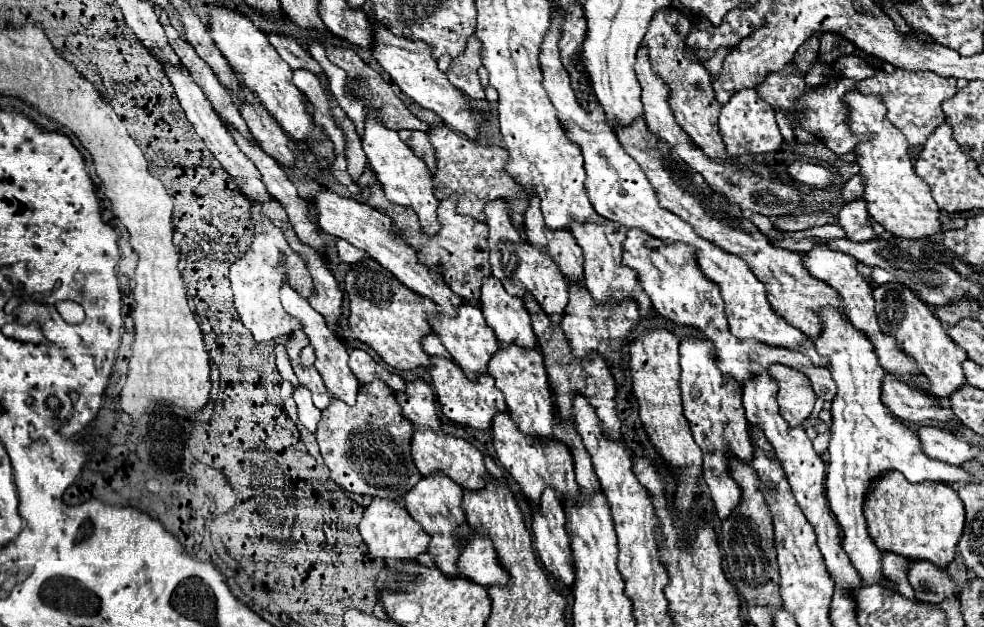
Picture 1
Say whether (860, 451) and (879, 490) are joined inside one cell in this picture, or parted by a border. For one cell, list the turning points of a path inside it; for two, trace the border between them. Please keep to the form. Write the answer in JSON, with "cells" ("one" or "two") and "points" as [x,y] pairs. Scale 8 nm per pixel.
{"cells":"two","points":[[868,528],[866,518],[864,517],[863,504],[871,482],[874,479],[886,474],[886,471],[896,470],[902,473],[910,483],[918,483]]}

